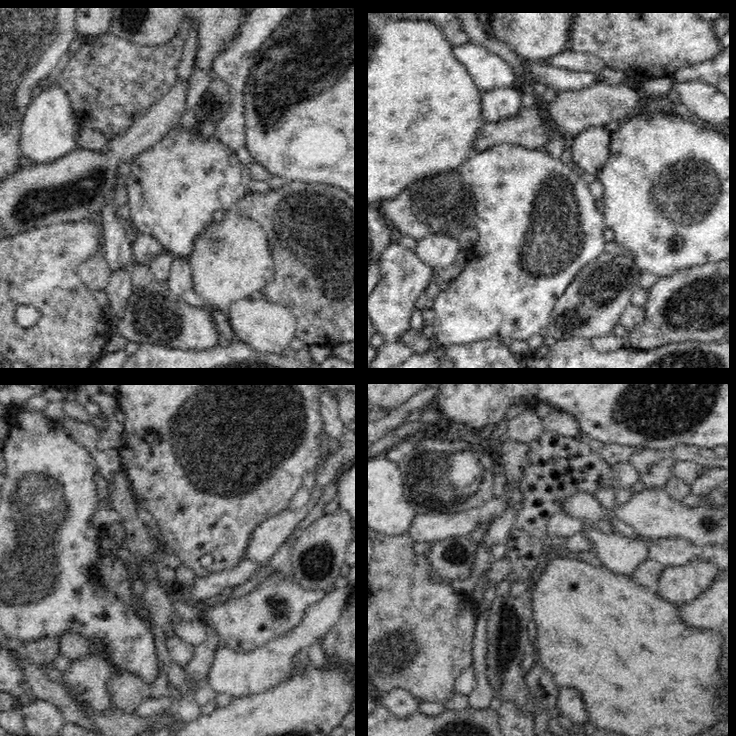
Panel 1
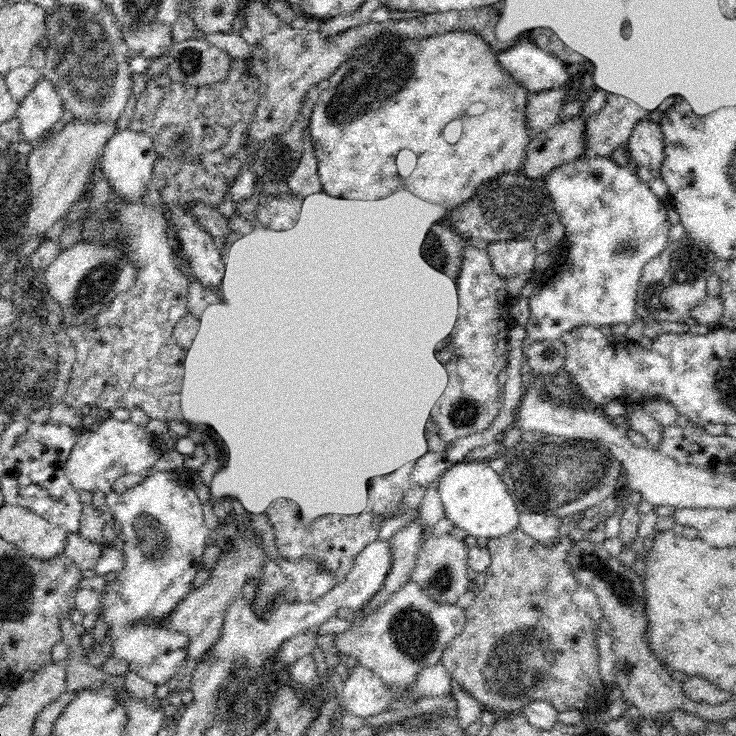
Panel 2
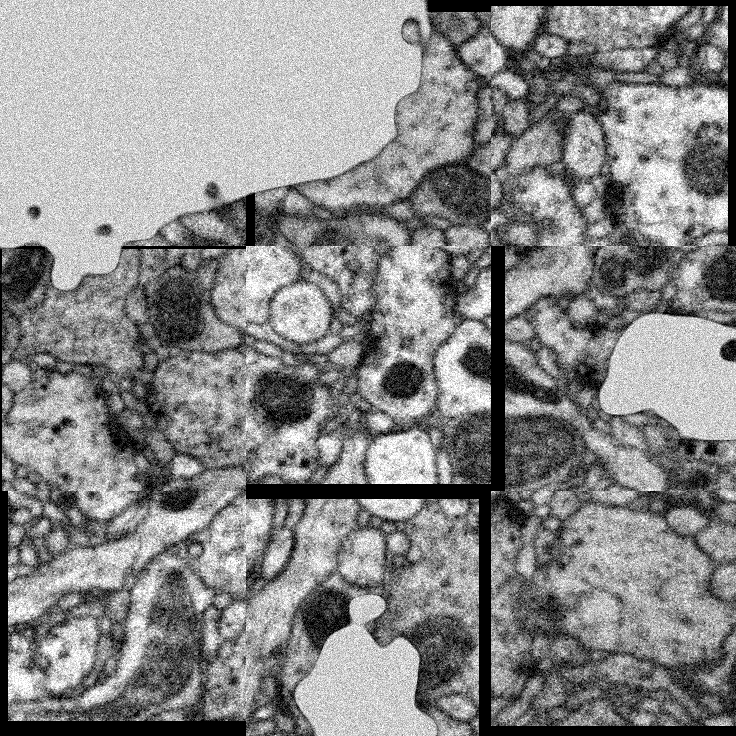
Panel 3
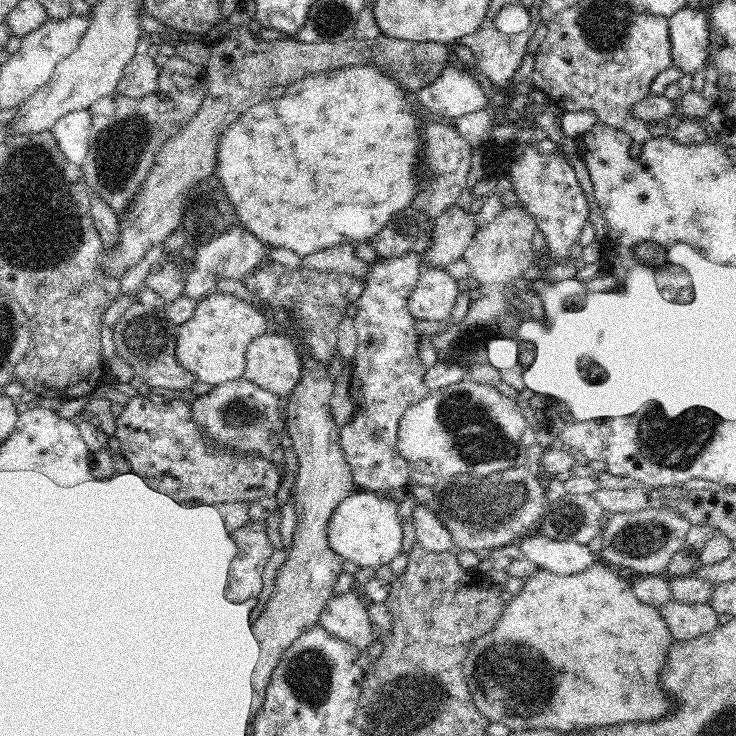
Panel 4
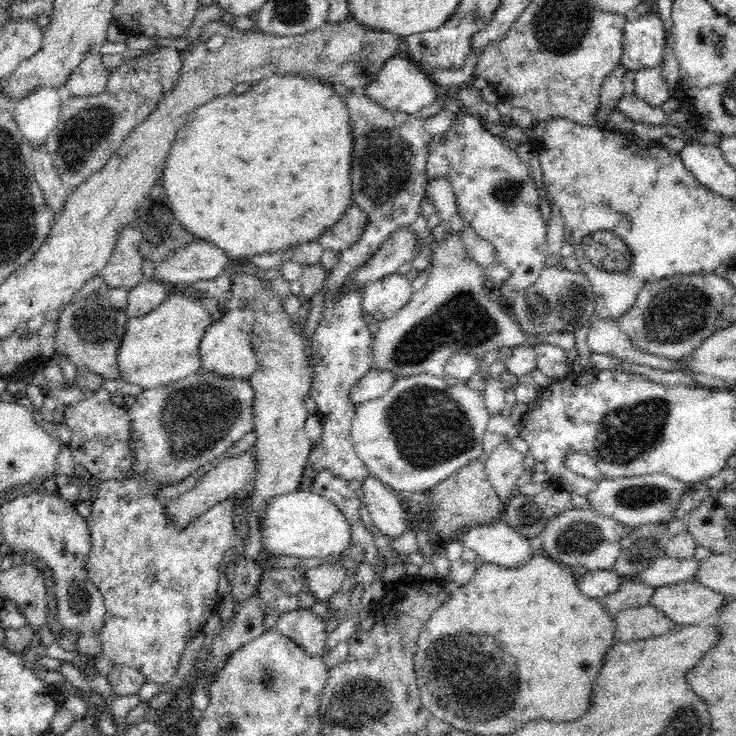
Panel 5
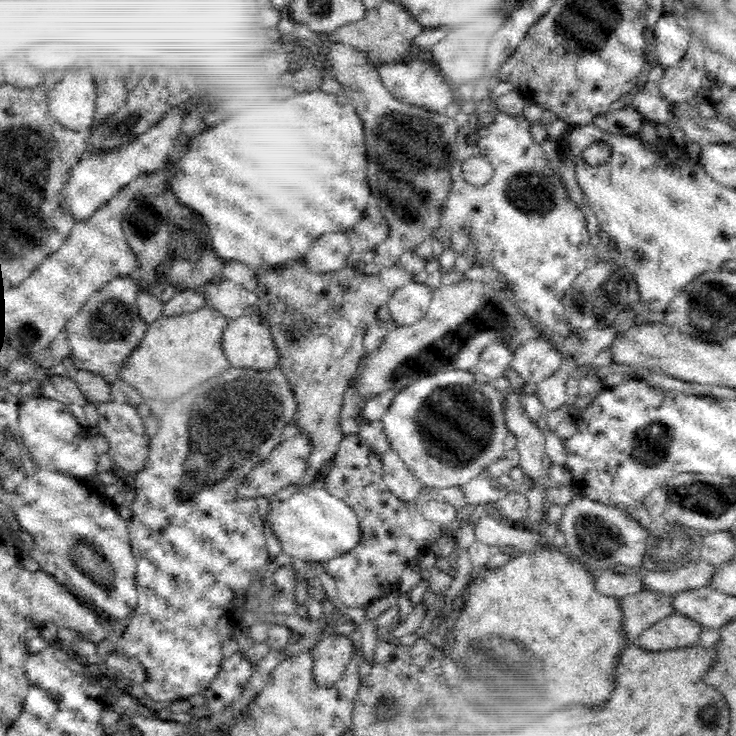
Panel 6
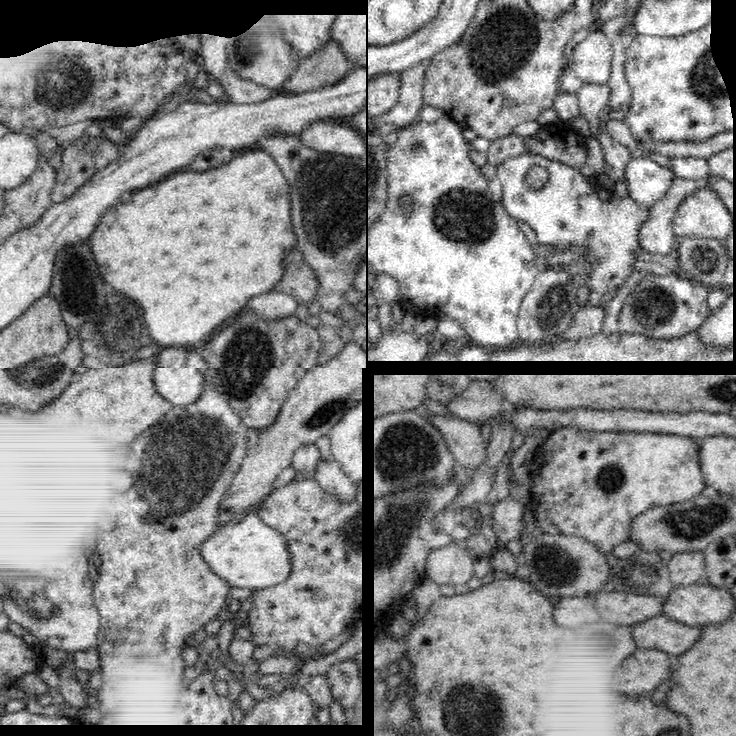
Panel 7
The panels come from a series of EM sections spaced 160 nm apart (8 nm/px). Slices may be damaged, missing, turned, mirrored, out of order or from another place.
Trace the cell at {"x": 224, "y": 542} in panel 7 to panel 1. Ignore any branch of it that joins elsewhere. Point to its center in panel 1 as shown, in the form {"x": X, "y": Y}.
{"x": 373, "y": 488}

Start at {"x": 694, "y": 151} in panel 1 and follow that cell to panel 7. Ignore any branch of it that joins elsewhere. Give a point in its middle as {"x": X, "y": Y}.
{"x": 568, "y": 213}

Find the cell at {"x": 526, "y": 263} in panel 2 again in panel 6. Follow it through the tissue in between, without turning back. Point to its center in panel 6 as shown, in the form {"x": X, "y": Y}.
{"x": 410, "y": 304}

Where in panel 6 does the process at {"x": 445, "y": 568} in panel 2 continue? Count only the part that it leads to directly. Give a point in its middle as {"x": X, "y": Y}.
{"x": 333, "y": 655}

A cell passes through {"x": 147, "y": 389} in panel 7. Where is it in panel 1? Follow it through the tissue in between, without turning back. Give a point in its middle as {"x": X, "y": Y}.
{"x": 232, "y": 260}

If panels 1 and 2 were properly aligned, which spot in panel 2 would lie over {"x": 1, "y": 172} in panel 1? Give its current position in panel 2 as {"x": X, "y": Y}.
{"x": 90, "y": 234}

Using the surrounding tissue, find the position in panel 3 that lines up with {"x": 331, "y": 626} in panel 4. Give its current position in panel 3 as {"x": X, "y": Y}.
{"x": 342, "y": 581}

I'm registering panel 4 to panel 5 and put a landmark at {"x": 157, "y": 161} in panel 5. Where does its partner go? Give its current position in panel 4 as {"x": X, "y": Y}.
{"x": 192, "y": 165}

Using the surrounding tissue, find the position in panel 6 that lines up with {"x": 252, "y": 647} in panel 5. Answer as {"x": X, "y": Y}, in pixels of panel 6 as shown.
{"x": 289, "y": 650}

